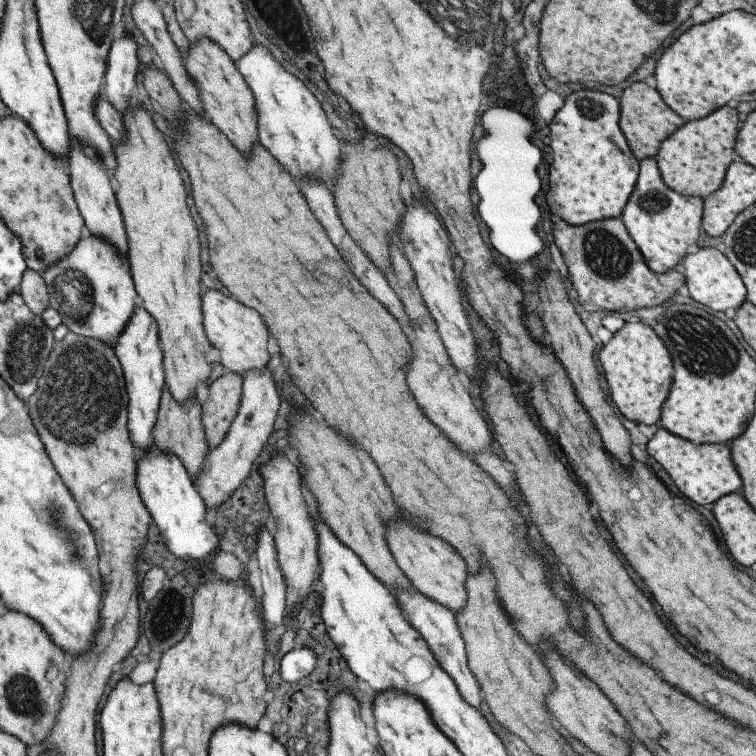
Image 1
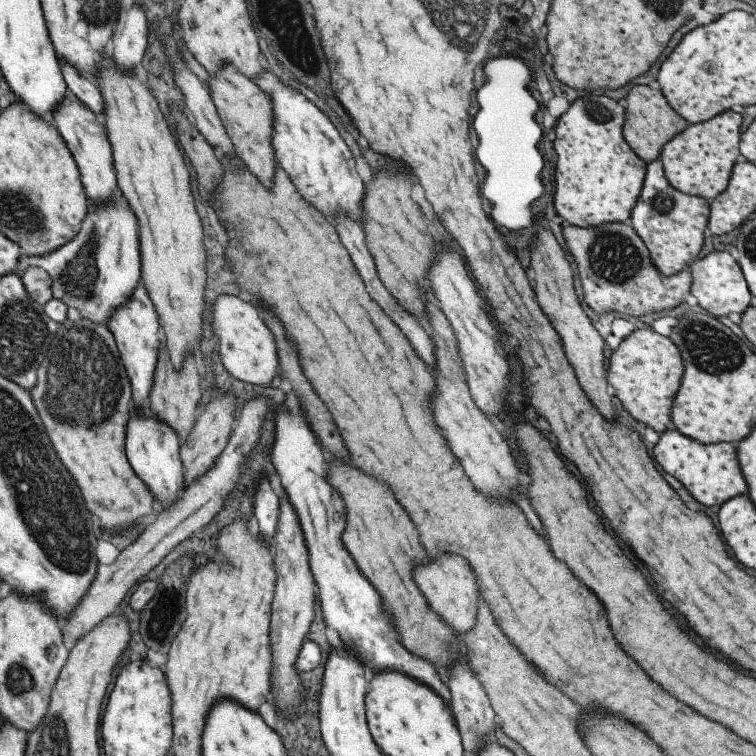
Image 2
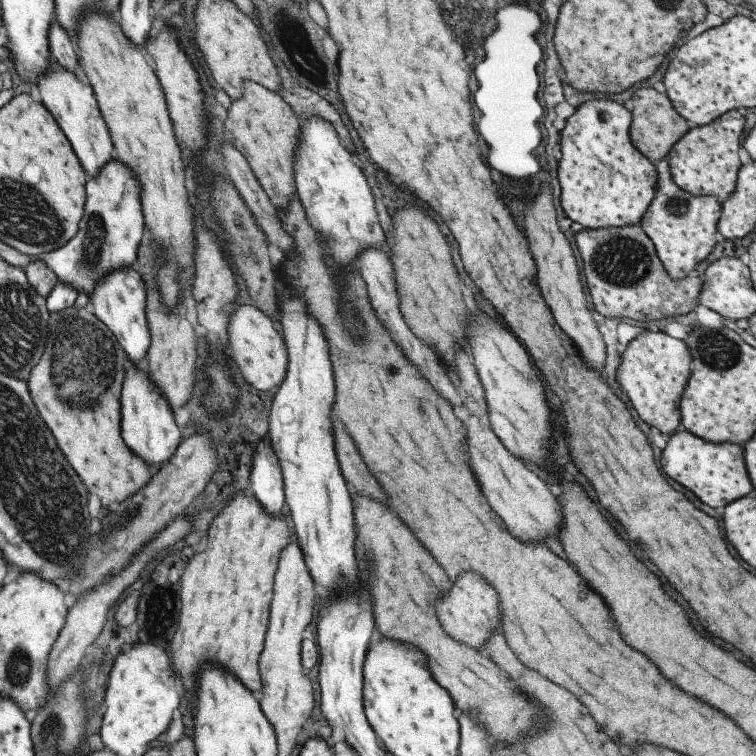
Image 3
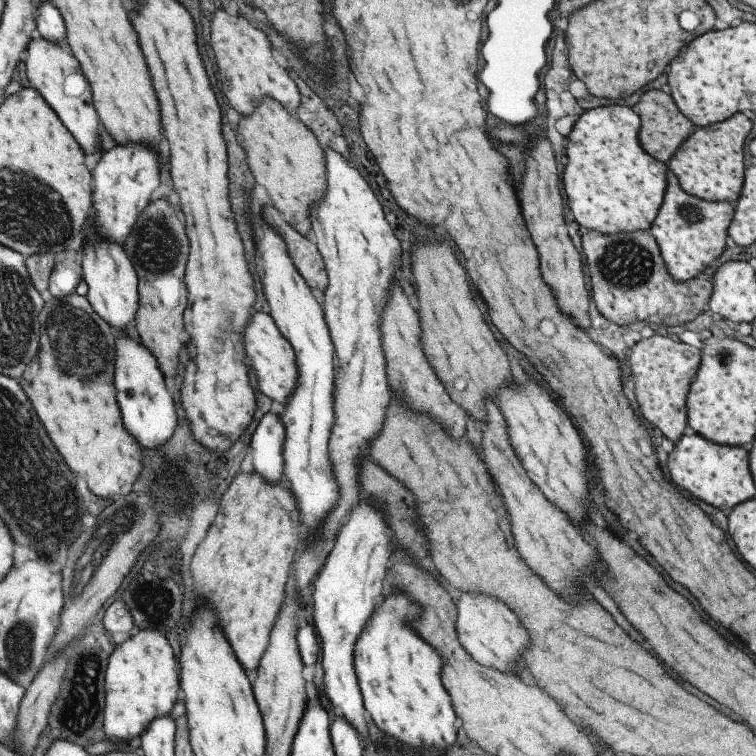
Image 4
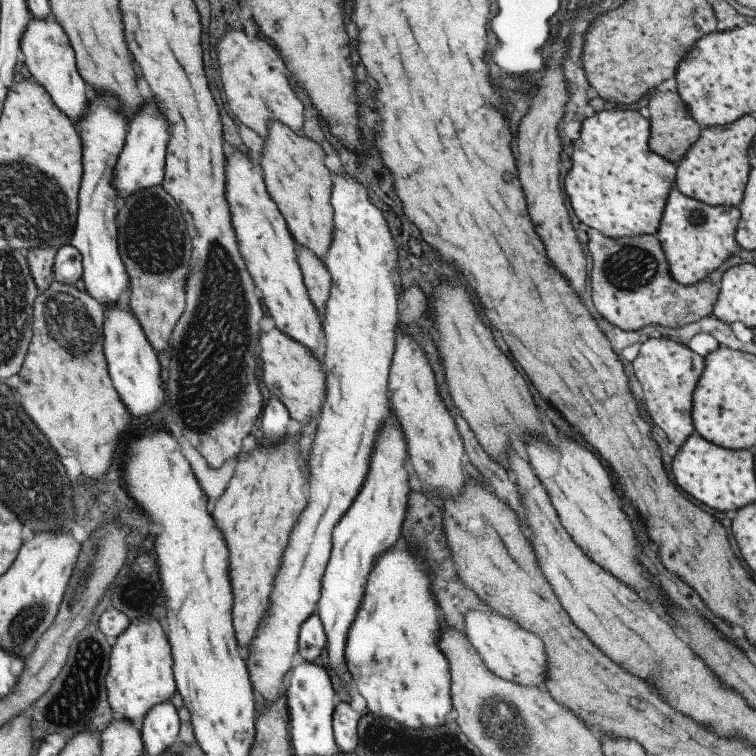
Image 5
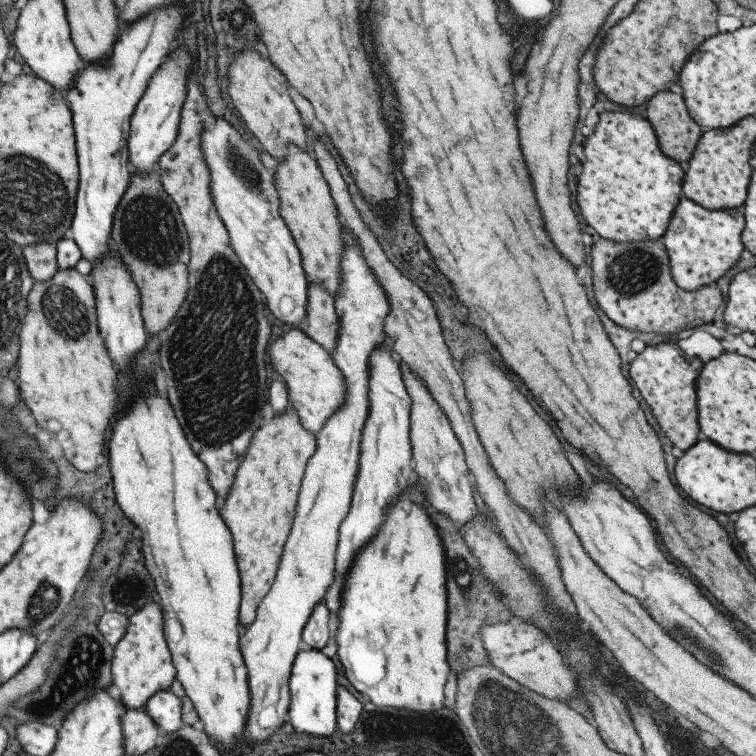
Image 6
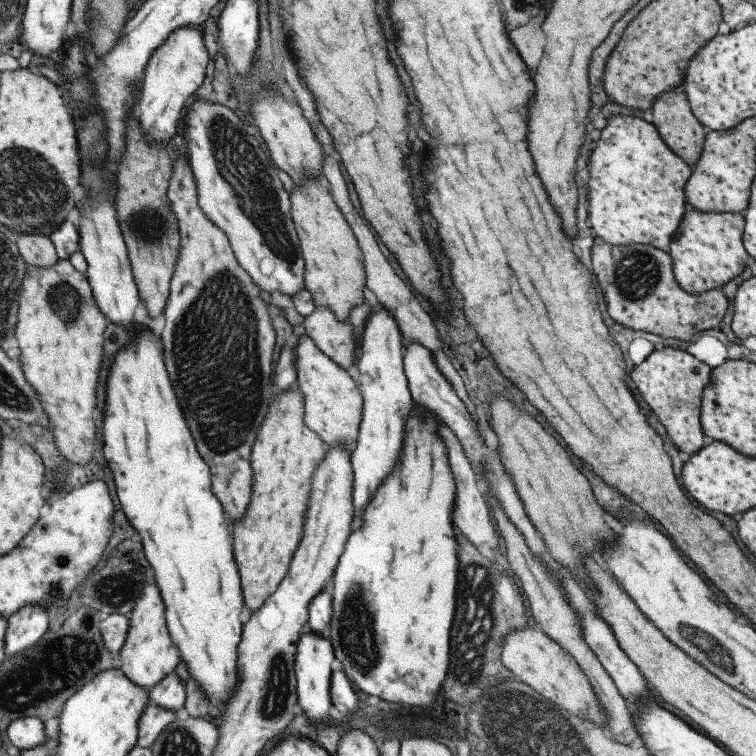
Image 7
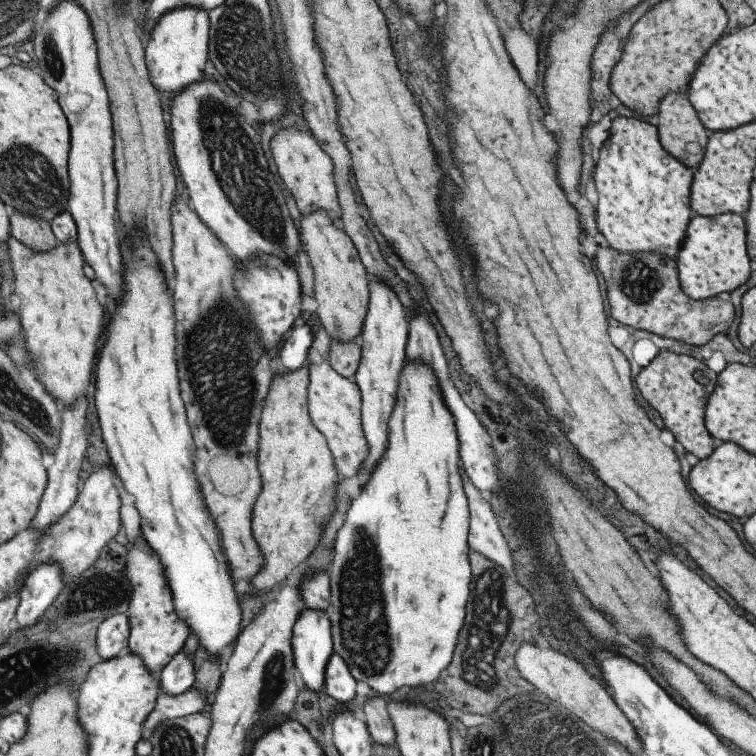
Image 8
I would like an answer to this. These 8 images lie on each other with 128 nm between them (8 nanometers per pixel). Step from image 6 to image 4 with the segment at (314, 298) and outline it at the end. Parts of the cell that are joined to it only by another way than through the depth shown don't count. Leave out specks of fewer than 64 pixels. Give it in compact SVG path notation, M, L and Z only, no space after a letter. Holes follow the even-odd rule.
M266 204L260 208L259 217L265 222L269 222L269 226L273 226L277 230L285 246L287 246L288 255L291 256L297 272L305 280L305 284L311 288L311 292L321 294L325 290L327 280L325 280L325 269L321 255L314 241L295 232L282 219L273 205Z

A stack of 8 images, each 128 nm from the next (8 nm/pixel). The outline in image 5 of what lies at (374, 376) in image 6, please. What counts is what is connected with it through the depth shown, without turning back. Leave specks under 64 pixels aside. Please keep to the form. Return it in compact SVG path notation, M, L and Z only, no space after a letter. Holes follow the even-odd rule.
M385 424L379 436L375 438L363 486L359 488L351 508L333 528L333 548L321 577L321 592L315 612L320 618L326 636L328 665L331 671L333 670L332 673L339 676L346 672L343 656L345 636L355 618L359 600L363 596L363 586L371 570L371 564L377 554L387 550L399 538L401 520L409 494L407 484L409 474L403 464L405 464L405 440L401 436L401 430L393 424Z

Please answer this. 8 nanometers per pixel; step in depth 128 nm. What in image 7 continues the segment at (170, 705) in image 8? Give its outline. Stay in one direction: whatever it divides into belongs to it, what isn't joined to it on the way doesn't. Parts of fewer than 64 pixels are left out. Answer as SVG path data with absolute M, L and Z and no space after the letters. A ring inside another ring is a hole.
M149 702L141 713L137 728L136 745L149 748L159 733L178 715L174 710Z

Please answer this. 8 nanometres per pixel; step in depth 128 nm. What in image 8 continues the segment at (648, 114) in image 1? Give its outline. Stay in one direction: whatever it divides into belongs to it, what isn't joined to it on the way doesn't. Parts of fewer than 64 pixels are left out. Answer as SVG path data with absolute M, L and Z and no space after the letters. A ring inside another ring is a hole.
M685 92L667 93L660 100L656 129L659 144L662 145L663 150L674 156L683 166L695 170L703 158L708 137Z

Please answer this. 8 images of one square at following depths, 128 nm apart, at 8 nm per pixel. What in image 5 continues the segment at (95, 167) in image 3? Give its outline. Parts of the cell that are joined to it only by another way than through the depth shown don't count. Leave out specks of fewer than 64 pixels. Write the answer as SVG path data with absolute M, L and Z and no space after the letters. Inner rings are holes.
M31 15L20 38L20 52L20 59L27 67L31 80L40 84L55 106L76 124L78 118L85 112L85 104L89 100L85 98L85 82L79 78L75 70L73 50L57 21L52 16L49 16L49 19L38 19Z

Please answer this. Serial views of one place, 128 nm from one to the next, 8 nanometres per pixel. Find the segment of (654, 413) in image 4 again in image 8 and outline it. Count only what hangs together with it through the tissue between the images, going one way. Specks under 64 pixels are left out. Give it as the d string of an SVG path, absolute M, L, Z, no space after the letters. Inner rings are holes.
M660 349L649 366L643 368L635 378L639 394L653 410L659 412L663 426L673 434L686 452L693 454L699 461L707 458L714 449L712 436L704 425L704 408L708 396L715 388L716 376L704 361Z

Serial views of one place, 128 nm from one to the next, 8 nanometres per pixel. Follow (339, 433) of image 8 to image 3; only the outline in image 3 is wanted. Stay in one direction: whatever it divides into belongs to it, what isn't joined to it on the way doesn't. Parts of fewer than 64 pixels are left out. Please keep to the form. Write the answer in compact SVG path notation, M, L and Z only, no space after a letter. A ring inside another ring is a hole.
M239 305L230 314L226 335L228 347L225 354L235 362L246 382L261 392L277 390L286 375L288 352L279 331L273 328L271 319L255 306Z

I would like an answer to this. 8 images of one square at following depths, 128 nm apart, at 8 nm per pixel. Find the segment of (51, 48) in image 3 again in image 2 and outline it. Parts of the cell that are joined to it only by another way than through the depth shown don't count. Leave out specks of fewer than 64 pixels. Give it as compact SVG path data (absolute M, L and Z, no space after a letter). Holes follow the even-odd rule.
M59 60L59 69L65 82L67 93L74 99L79 100L87 110L91 112L101 112L103 108L103 99L94 82L86 76L79 76L71 64L65 60Z

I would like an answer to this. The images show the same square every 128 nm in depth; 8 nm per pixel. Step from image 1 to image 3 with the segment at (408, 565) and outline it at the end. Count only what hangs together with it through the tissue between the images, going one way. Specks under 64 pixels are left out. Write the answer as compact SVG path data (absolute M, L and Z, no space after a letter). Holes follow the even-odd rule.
M465 572L453 588L449 588L434 604L437 620L443 629L455 642L481 652L488 638L499 626L499 606L495 590L477 574Z

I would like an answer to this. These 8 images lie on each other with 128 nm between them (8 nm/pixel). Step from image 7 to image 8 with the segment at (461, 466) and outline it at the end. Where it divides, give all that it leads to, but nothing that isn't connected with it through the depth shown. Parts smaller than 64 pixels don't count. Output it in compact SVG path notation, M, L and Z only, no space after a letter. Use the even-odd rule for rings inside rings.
M461 466L459 474L463 492L469 504L469 512L471 512L471 524L469 524L469 536L467 536L469 548L479 552L481 556L485 556L487 560L491 560L504 571L513 573L512 553L499 531L499 524L493 514L494 508L489 507L485 495L477 491L471 484Z

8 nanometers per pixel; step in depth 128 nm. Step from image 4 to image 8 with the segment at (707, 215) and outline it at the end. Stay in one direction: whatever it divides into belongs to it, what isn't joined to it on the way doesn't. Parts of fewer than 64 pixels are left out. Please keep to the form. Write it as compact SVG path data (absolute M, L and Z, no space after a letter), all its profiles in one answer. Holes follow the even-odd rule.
M733 213L700 217L693 215L676 254L678 283L682 291L696 301L726 296L749 278L750 258L746 253L744 217Z

